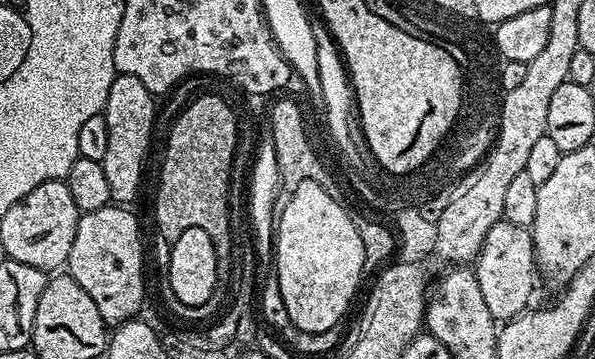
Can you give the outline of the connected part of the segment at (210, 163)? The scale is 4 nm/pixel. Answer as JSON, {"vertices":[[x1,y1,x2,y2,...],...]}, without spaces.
{"vertices":[[194,96,194,101,174,119,169,129,165,158,161,161,161,178,157,181,157,202,153,205,157,229,166,237,166,242,179,239,187,227,200,227,211,235,211,243,215,243,217,274,225,272,228,266,224,222,228,201,225,176,229,162,239,153,239,149,232,146,232,131,233,118,221,101]]}

